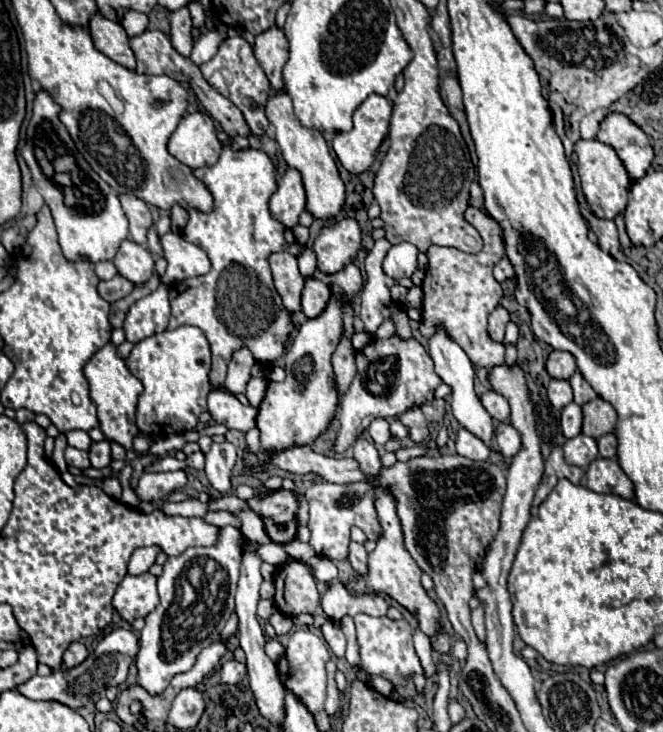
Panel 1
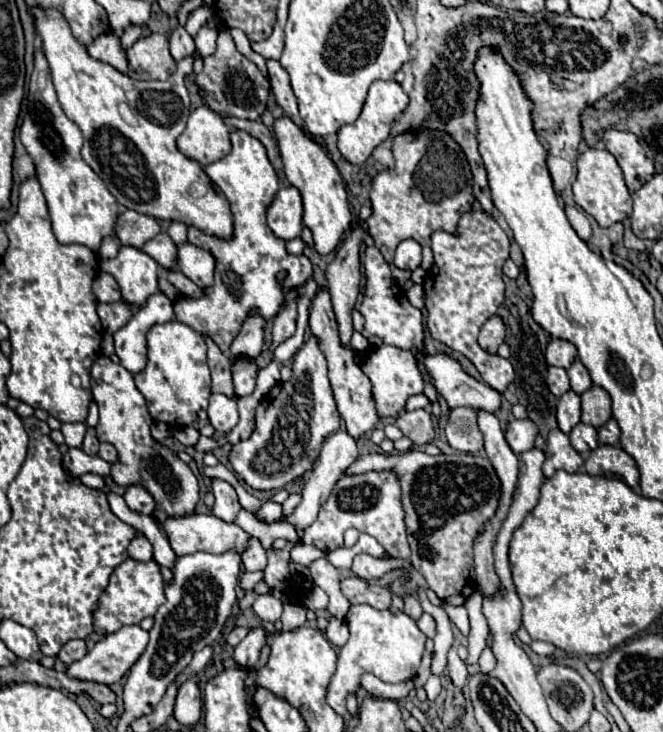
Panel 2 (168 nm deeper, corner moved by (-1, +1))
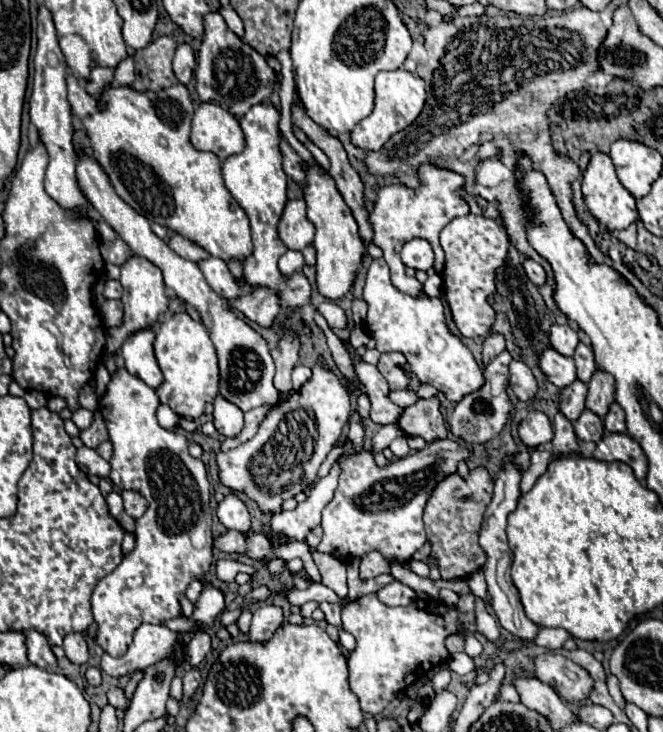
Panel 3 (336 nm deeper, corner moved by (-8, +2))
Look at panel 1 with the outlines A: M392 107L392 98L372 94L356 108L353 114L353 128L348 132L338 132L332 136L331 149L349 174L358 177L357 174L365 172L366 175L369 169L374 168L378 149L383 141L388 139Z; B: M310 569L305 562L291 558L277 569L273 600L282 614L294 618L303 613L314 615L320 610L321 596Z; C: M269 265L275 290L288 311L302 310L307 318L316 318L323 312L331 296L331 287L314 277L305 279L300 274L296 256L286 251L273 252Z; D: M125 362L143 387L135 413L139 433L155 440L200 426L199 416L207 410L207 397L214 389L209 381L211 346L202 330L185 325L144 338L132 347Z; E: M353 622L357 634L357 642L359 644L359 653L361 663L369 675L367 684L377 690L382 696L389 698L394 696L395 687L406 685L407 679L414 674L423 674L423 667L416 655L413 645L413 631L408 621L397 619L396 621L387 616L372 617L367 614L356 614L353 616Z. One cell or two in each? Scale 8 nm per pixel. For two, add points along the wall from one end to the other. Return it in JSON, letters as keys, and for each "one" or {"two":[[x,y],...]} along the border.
{"A":"one","B":"one","C":{"two":[[305,279],[300,294],[301,309]]},"D":"one","E":{"two":[[369,675],[376,674],[385,677],[395,686]]}}

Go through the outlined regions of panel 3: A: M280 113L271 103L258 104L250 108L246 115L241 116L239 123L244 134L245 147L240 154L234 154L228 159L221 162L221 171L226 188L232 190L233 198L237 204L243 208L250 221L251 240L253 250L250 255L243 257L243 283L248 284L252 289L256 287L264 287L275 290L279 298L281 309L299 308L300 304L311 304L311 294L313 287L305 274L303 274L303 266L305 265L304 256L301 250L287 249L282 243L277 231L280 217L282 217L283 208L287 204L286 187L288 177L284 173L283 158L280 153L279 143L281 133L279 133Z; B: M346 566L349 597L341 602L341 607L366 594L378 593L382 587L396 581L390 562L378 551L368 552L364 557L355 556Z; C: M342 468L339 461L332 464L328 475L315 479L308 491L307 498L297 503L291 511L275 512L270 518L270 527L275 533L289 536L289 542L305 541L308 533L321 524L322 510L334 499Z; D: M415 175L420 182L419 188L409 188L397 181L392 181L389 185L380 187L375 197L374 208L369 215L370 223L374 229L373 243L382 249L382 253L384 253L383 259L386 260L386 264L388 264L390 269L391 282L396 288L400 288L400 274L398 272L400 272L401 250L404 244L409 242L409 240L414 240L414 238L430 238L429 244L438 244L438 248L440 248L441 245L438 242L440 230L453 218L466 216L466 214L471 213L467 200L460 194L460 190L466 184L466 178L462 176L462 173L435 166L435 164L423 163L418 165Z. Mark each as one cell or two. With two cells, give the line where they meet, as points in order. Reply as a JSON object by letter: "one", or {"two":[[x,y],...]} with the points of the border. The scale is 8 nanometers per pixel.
{"A":{"two":[[287,249],[279,257],[277,267],[284,274],[302,271]]},"B":{"two":[[361,557],[358,572],[364,579],[384,572],[390,573]]},"C":"one","D":"one"}

